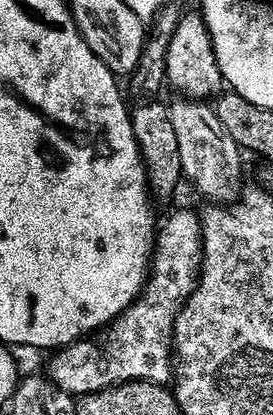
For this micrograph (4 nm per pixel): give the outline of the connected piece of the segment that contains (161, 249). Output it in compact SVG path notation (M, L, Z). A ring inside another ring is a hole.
M180 208L163 225L161 223L155 233L147 282L138 299L89 338L79 338L57 349L51 355L54 357L50 360L48 379L75 398L126 380L166 384L172 376L174 320L184 299L194 291L201 263L201 217L197 211Z

